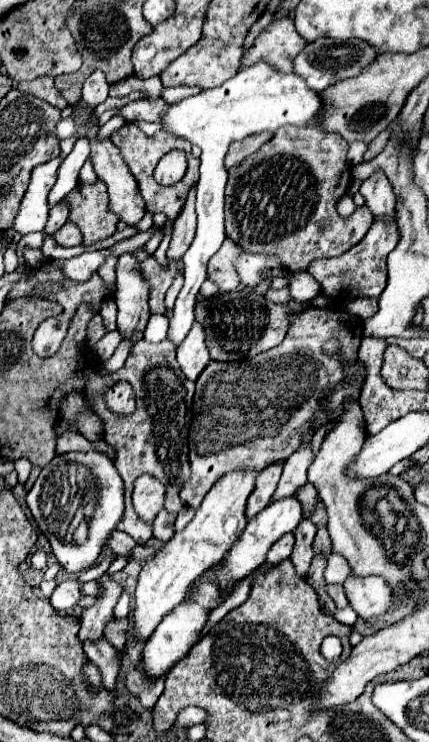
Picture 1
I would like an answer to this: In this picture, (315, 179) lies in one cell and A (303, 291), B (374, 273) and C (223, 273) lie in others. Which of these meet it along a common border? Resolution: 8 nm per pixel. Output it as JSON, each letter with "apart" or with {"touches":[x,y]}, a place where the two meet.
{"A":{"touches":[297,272]},"B":{"touches":[346,250]},"C":{"touches":[236,243]}}

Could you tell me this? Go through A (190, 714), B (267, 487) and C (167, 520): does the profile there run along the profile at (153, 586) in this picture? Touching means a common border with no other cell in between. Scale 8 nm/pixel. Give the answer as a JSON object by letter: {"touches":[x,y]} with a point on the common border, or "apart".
{"A":"apart","B":{"touches":[249,496]},"C":{"touches":[170,538]}}

